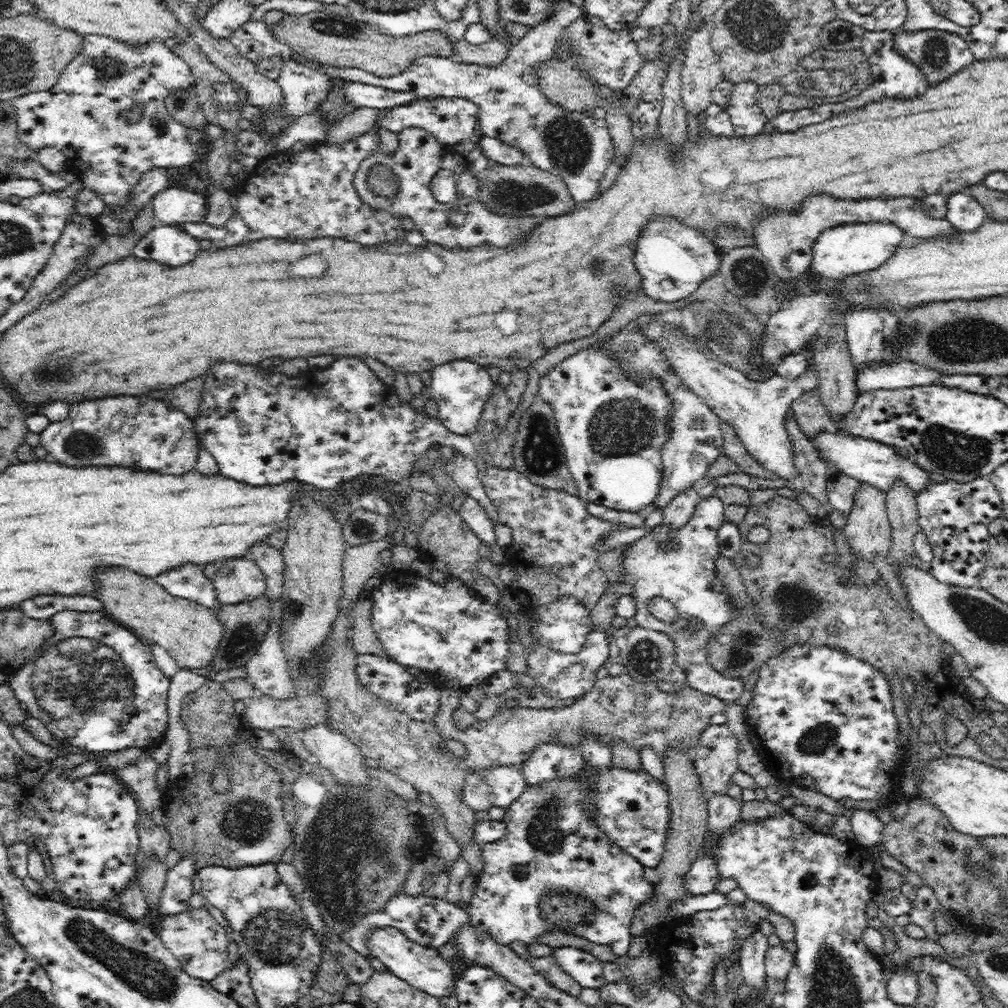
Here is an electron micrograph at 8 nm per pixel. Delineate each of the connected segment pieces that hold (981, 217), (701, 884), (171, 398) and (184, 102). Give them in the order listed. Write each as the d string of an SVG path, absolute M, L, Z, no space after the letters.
M952 194L948 198L946 220L958 230L966 230L972 232L976 228L982 226L982 222L986 220L987 214L982 210L983 206L971 195L968 194Z
M701 854L682 879L684 879L688 895L708 894L716 891L716 884L721 879L717 861L711 854Z
M205 376L167 389L166 400L172 406L186 413L192 420L197 417L201 396L205 387Z
M195 85L173 91L165 98L165 106L170 116L187 129L204 129L208 124L204 110L197 100Z

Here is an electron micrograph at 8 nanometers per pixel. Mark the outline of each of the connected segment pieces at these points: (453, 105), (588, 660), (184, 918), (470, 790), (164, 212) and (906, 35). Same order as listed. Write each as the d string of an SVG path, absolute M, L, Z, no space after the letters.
M436 97L433 99L418 99L404 106L383 110L377 120L377 125L395 133L412 126L422 128L433 134L438 142L450 149L466 138L474 138L474 124L476 124L477 116L478 105L472 103L472 100L466 100L462 97Z
M591 630L587 636L584 646L577 653L564 653L546 647L532 637L532 644L525 648L528 670L526 674L531 676L547 694L554 698L582 698L588 691L592 690L597 681L596 670L606 662L608 658L608 638L602 630Z
M203 907L178 915L166 915L164 919L158 919L155 929L166 948L190 976L211 981L227 969L229 934Z
M498 765L484 770L468 769L468 771L462 789L462 799L474 812L490 811L494 806L509 808L527 788L520 766Z
M166 187L152 198L152 203L156 222L166 225L204 222L208 210L202 193L180 187Z
M926 29L902 31L894 34L893 38L893 50L900 51L908 61L912 61L924 74L924 78L928 78L928 84L938 84L938 82L950 78L952 74L956 74L958 70L962 70L964 66L968 66L975 59L967 42L956 33Z

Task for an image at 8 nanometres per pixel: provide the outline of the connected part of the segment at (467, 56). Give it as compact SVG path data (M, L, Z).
M491 38L488 42L474 45L464 41L456 41L454 50L455 56L466 63L496 66L506 58L510 44L500 42L499 38Z

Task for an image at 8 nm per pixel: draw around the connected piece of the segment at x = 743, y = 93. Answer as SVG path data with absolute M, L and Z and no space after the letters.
M752 81L735 84L726 110L729 112L736 135L754 136L760 134L769 120L758 107L758 85Z

